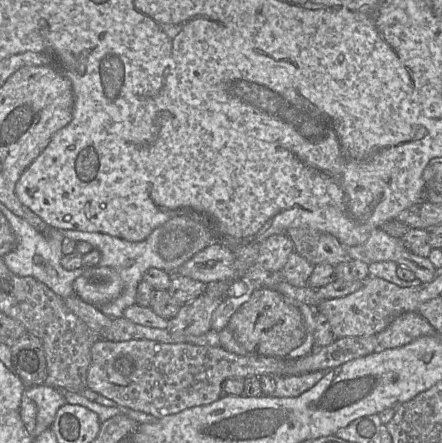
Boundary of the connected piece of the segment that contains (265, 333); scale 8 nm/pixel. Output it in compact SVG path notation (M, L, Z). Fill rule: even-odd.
M258 288L230 318L227 327L250 355L286 358L306 338L304 319L297 302L284 298L274 288Z

